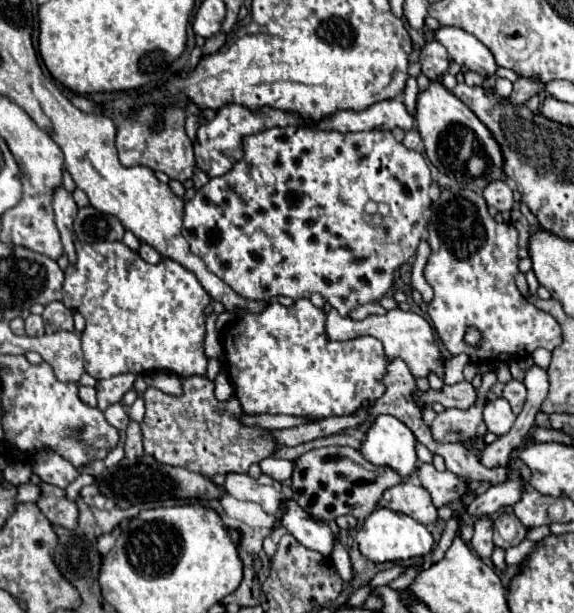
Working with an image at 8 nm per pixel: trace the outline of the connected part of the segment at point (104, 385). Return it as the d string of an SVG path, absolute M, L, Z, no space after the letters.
M120 374L120 376L112 376L108 380L98 380L96 384L96 392L98 392L98 408L106 410L112 404L118 404L122 400L122 396L132 390L134 380L138 378L138 374Z

